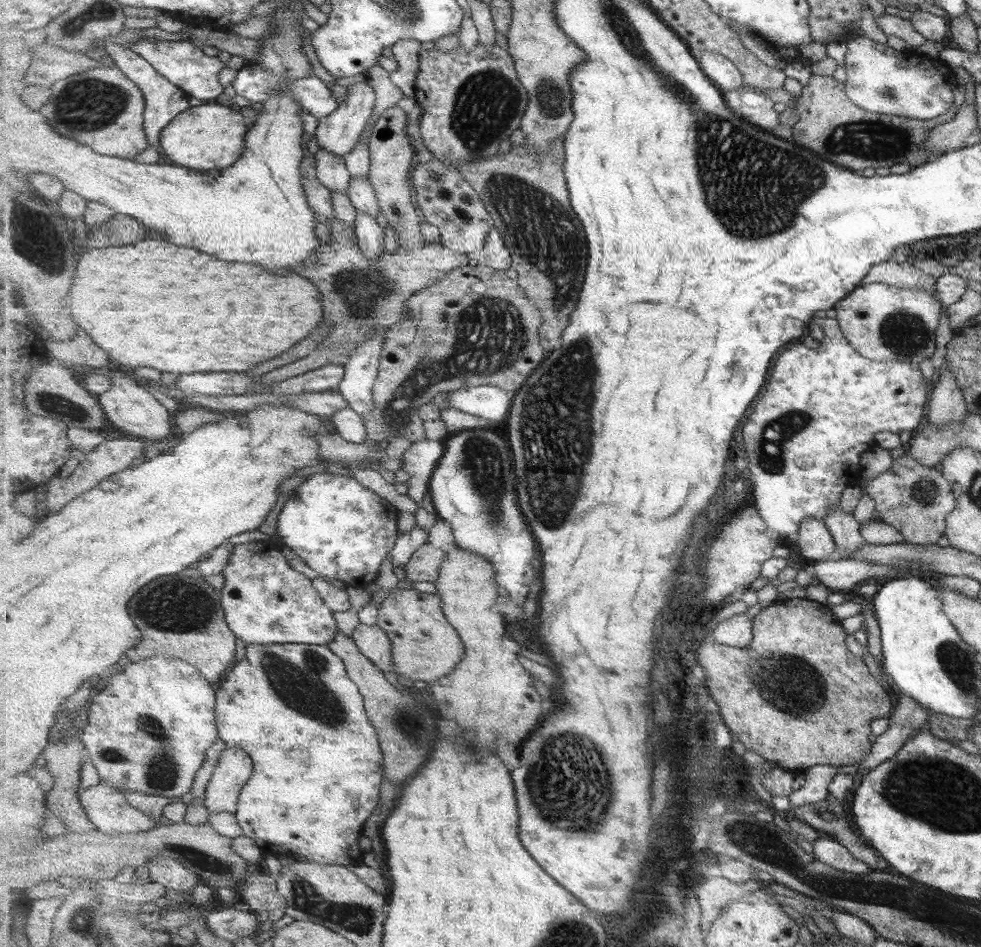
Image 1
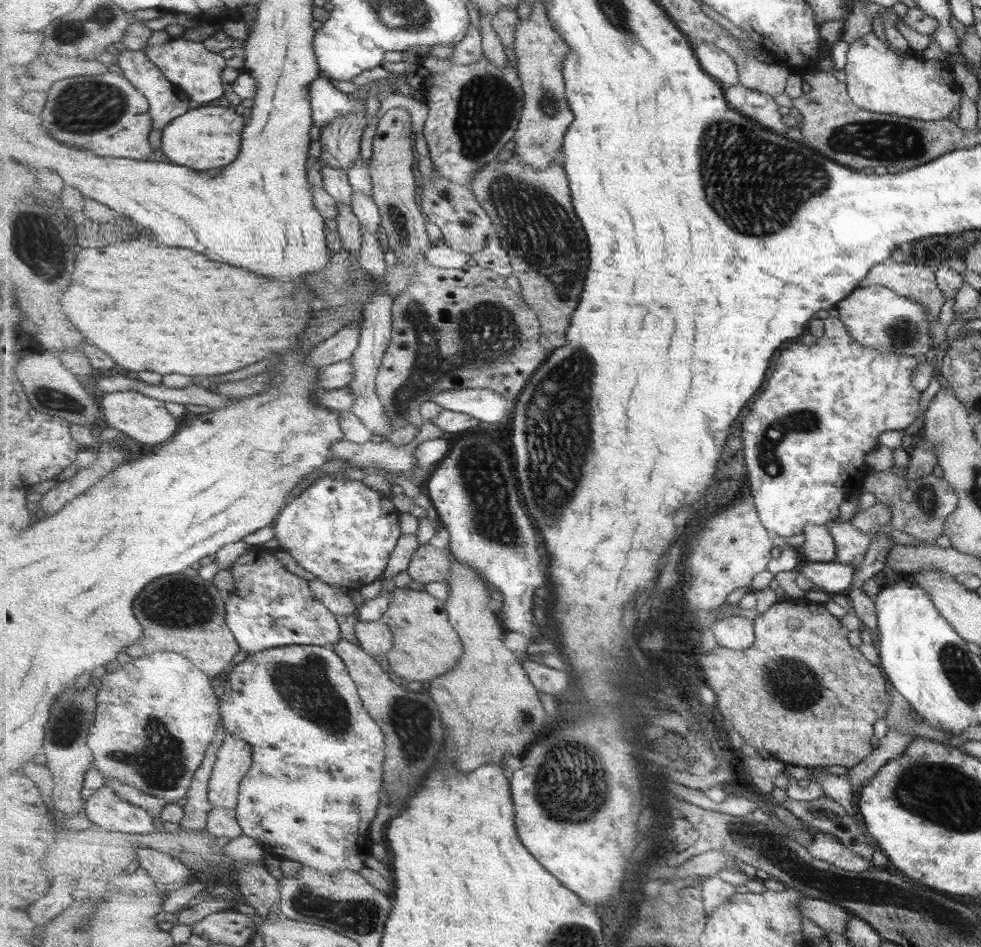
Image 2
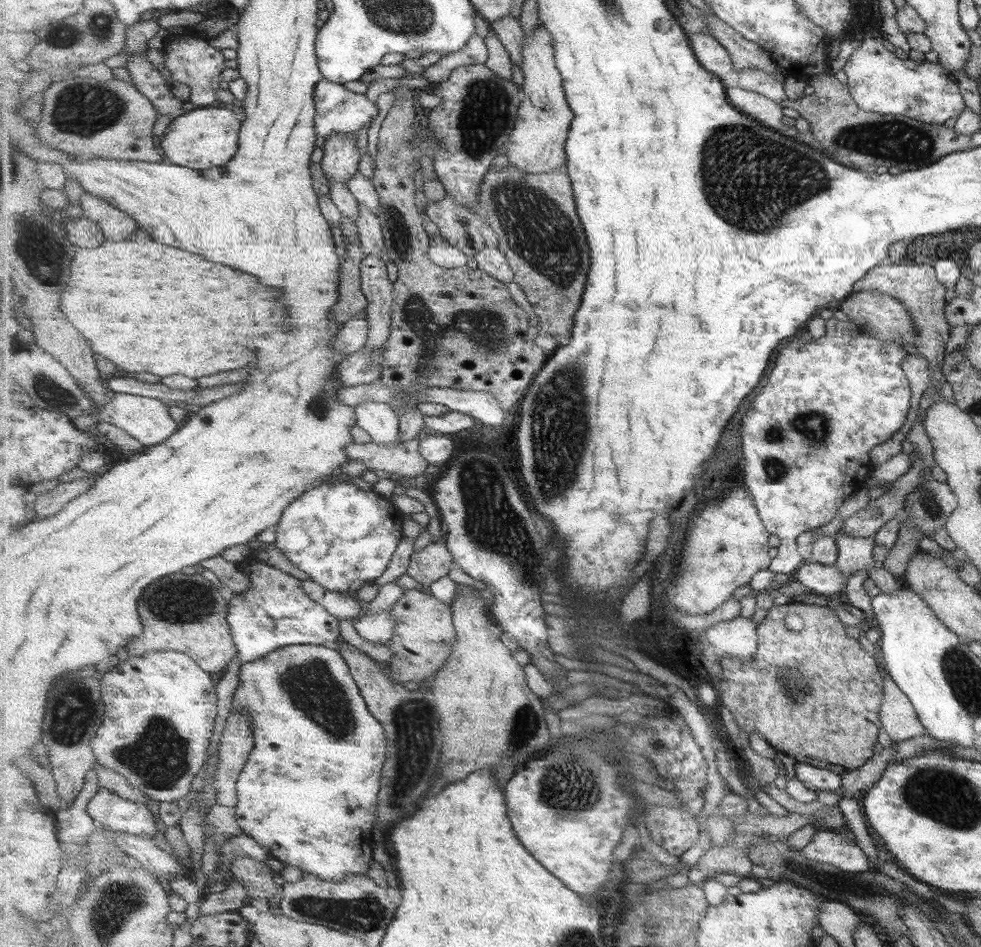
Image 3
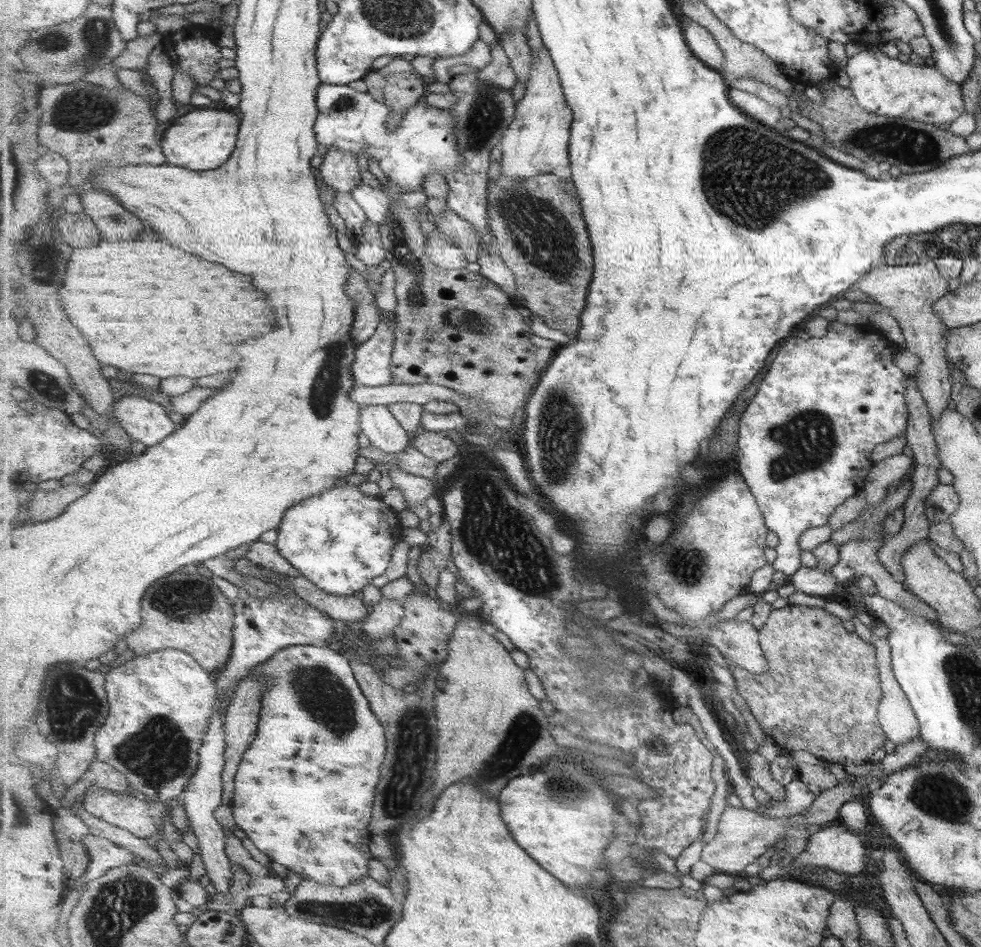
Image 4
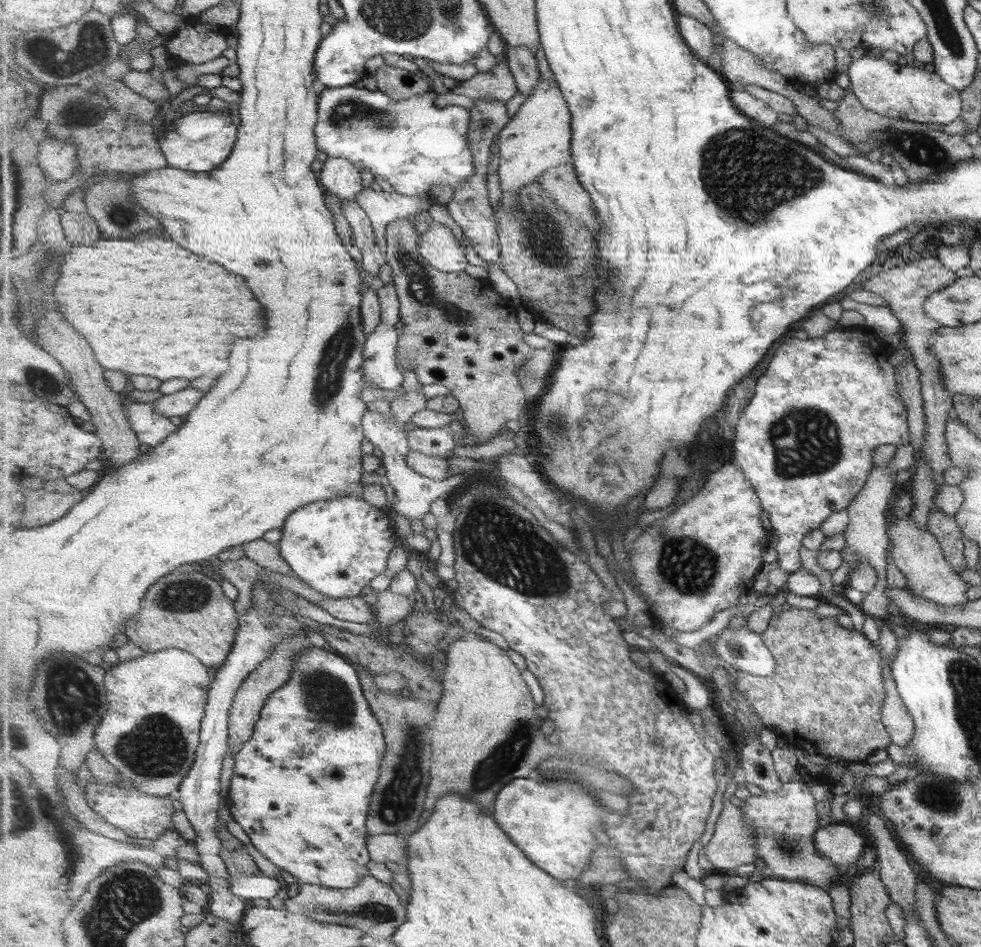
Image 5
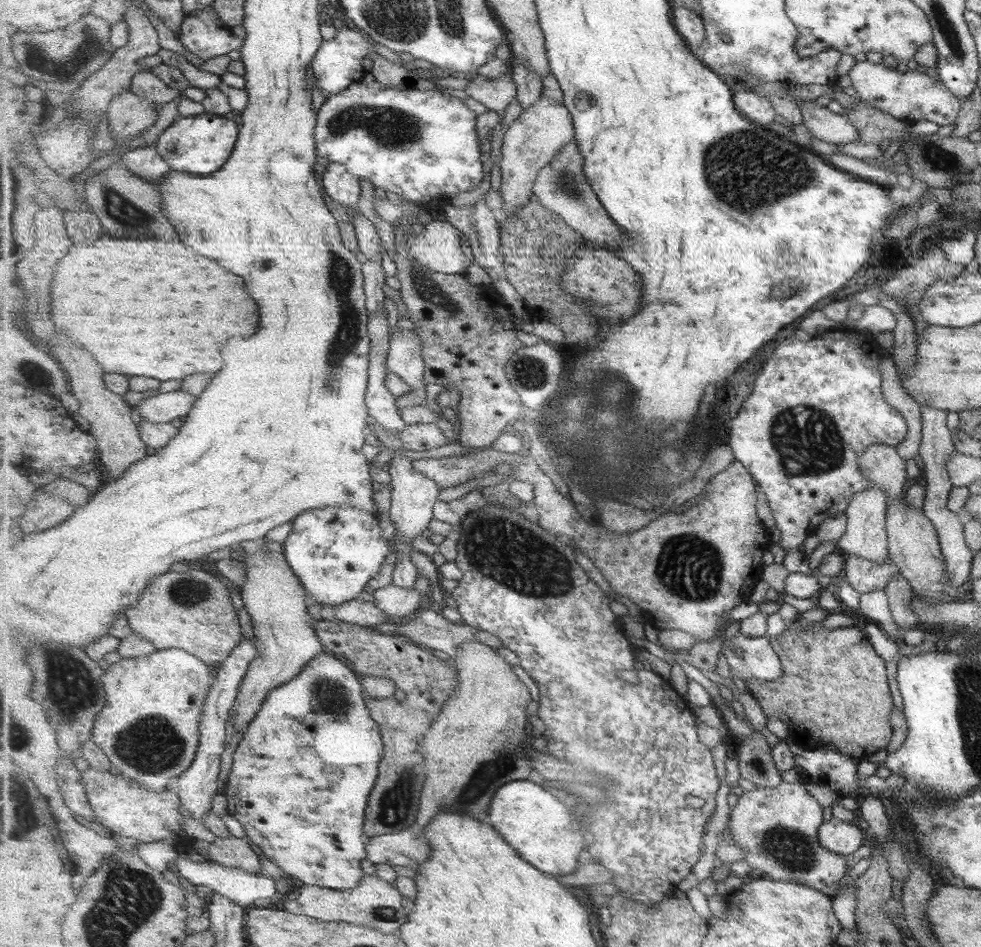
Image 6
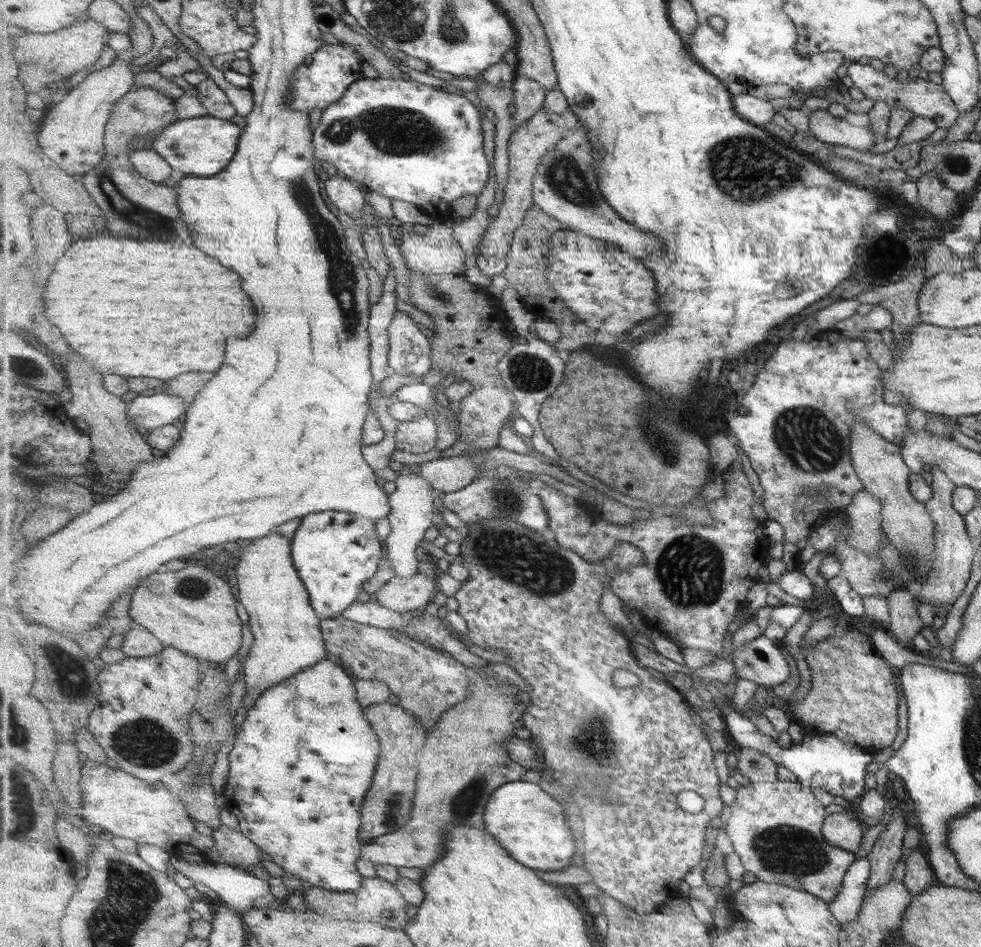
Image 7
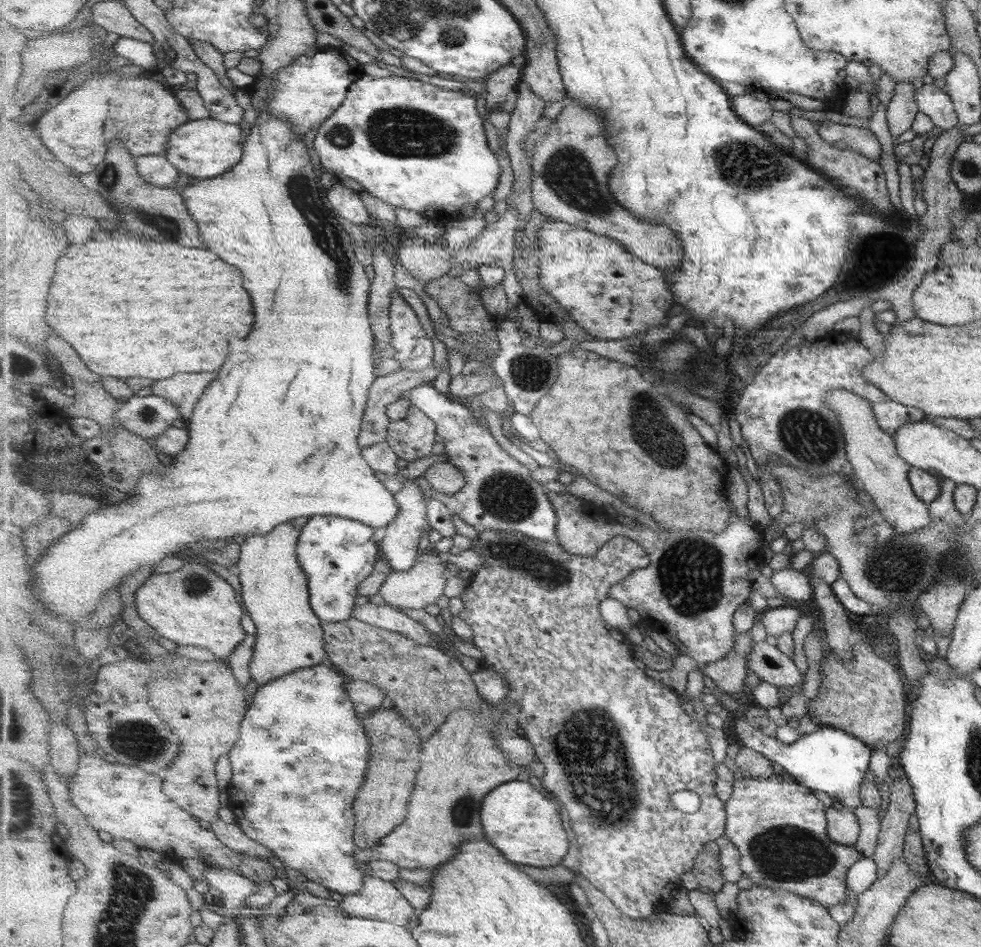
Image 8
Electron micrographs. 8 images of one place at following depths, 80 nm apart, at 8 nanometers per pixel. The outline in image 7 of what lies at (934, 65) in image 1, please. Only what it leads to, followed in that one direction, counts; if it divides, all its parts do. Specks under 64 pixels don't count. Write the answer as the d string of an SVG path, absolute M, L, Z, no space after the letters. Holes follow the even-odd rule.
M851 62L847 67L847 76L851 78L853 87L860 90L869 100L885 102L890 108L904 108L913 117L920 116L933 120L937 128L949 128L960 113L953 101L946 95L940 84L929 81L924 75L909 79L907 82L898 82L896 77L887 77L881 70L875 70L869 64L862 65Z

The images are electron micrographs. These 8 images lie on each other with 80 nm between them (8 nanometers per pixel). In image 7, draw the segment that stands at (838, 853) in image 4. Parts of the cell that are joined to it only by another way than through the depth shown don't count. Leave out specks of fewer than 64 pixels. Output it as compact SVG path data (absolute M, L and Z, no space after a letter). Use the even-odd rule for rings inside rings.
M850 811L826 816L820 833L824 835L824 841L831 846L853 853L857 851L861 842L859 822L853 820Z

